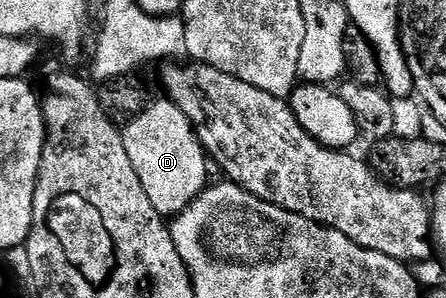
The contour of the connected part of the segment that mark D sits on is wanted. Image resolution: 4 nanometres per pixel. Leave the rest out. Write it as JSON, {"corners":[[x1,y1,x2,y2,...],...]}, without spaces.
{"corners":[[171,101,149,105,123,127,122,143,129,157,138,190,160,214,175,216,183,212,200,195,209,181,204,167,206,155,198,148,196,133,188,118]]}

